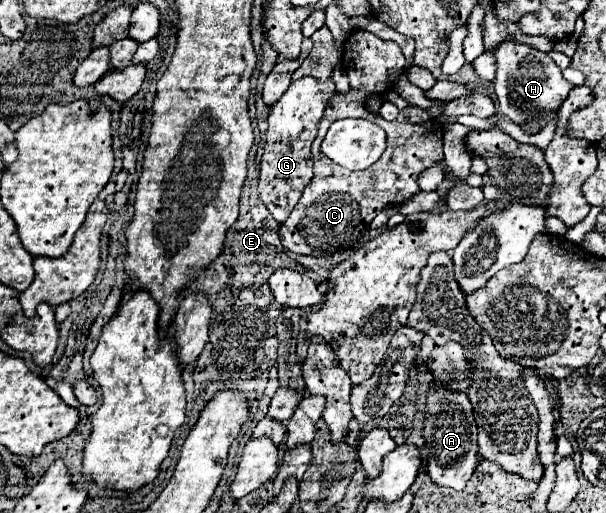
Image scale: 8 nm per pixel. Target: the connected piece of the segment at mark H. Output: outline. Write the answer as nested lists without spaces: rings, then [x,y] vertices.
[[[502,42],[494,56],[498,60],[498,72],[496,72],[496,96],[498,96],[498,110],[500,114],[506,114],[514,124],[526,124],[532,120],[548,120],[548,114],[536,114],[536,112],[550,112],[554,114],[560,104],[568,98],[568,92],[574,88],[564,76],[562,70],[554,64],[554,60],[538,50],[532,50],[526,44],[516,42]]]

